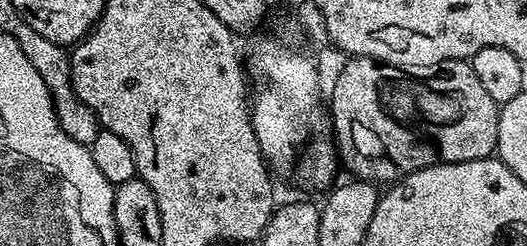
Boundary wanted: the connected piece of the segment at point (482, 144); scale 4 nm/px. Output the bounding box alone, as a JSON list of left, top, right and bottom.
[331,56,501,172]

